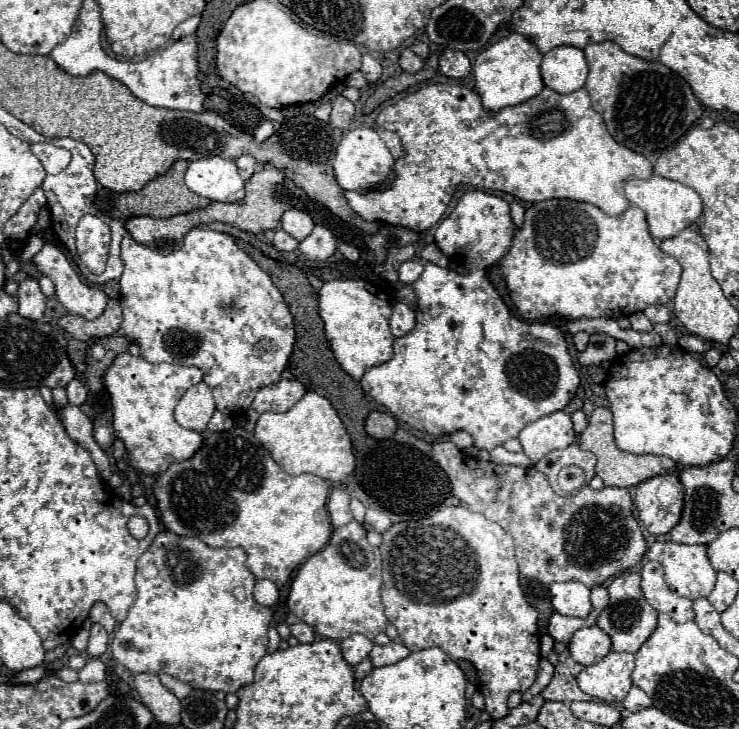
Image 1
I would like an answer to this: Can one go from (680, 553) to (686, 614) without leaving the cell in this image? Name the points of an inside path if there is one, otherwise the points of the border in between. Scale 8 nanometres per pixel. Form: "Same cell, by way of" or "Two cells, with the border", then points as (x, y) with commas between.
Two cells, with the border (645, 560), (660, 562), (663, 565), (664, 579), (669, 590), (692, 601)

